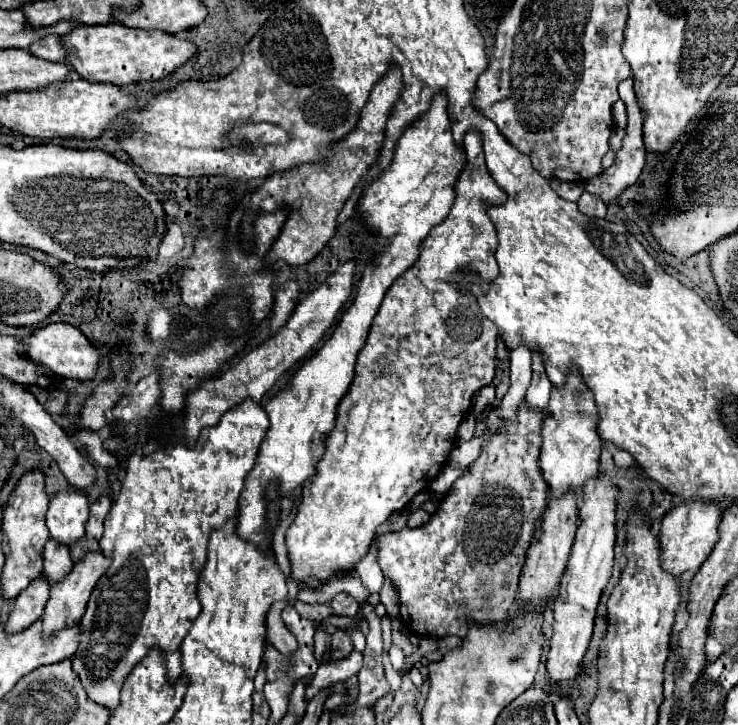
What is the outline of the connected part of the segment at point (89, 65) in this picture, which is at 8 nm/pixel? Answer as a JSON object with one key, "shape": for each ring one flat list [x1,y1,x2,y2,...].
{"shape":[[119,23,107,25,77,25,67,35,61,35,67,63,81,79,91,83,129,85,137,81,157,81,171,75,177,67,187,63,195,55,195,45,185,39,177,39,163,31,131,29]]}

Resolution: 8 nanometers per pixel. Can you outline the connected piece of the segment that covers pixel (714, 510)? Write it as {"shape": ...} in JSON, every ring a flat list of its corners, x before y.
{"shape":[[683,503,671,509,663,517,661,531,659,531,659,549,661,549,663,569,675,577,679,577,685,571,697,571,719,539,719,533,717,533,719,519,721,519,721,513,715,503]]}

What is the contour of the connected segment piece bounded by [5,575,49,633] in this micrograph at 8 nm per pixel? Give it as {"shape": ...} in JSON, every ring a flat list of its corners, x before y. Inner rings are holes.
{"shape":[[39,575,25,591,17,595,5,629,9,633,17,633,29,627,43,615,47,599,49,599,49,581,45,575]]}

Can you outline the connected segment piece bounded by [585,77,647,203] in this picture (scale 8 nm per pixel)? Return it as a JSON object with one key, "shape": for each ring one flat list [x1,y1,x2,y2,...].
{"shape":[[631,77,619,83,619,97,621,97,621,101,623,101,625,107,627,107,627,129,625,129,627,135,623,137,621,149,615,153,615,163,613,163,607,171,603,171,601,175,597,175,597,177,593,177,593,179,589,179,589,181,585,183,585,191,591,193,591,195,601,197,605,203,611,203,623,189,627,189,629,185,633,185,633,183,637,181,637,177,641,175,641,169,645,167,645,155,647,155,645,143,643,143,643,131,641,131,645,117,643,117,643,109,639,107,639,101,637,101,637,97,635,97,633,79,631,79]]}

